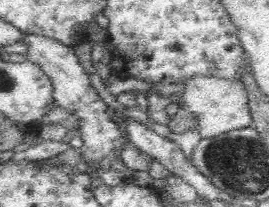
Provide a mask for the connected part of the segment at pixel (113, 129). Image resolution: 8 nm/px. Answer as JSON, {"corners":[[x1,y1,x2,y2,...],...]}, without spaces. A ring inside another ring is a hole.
{"corners":[[28,34,24,41,27,46,27,60,40,65,40,68,52,80,56,107,70,110,78,119,80,137,84,141,81,147,81,158,88,163,102,161,126,145,119,125,110,116,108,106,98,95,90,82,89,74,80,64,73,46,64,45,50,37]]}

